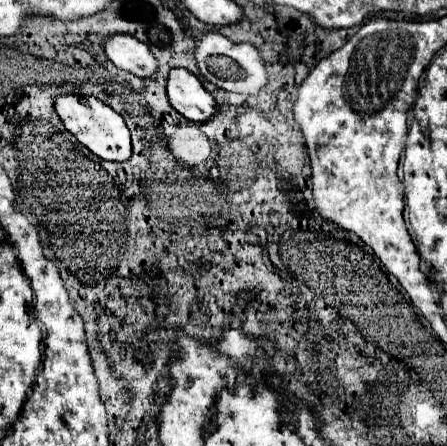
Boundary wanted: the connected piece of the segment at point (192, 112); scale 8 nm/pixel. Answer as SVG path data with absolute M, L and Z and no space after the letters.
M173 69L167 81L167 95L171 105L189 121L205 123L219 111L213 95L201 85L201 81L187 69Z

